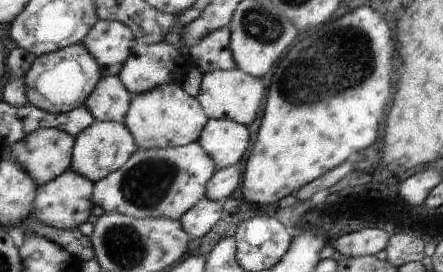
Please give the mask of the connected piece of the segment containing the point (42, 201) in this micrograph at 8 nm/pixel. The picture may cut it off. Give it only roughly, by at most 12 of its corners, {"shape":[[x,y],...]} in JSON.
{"shape":[[74,169],[38,187],[34,215],[76,229],[98,213],[94,181]]}

